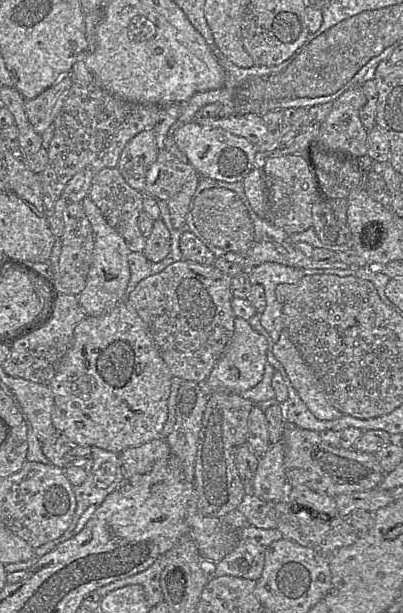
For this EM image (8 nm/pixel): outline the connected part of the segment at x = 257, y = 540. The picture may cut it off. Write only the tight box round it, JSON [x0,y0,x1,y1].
[214,525,283,581]

